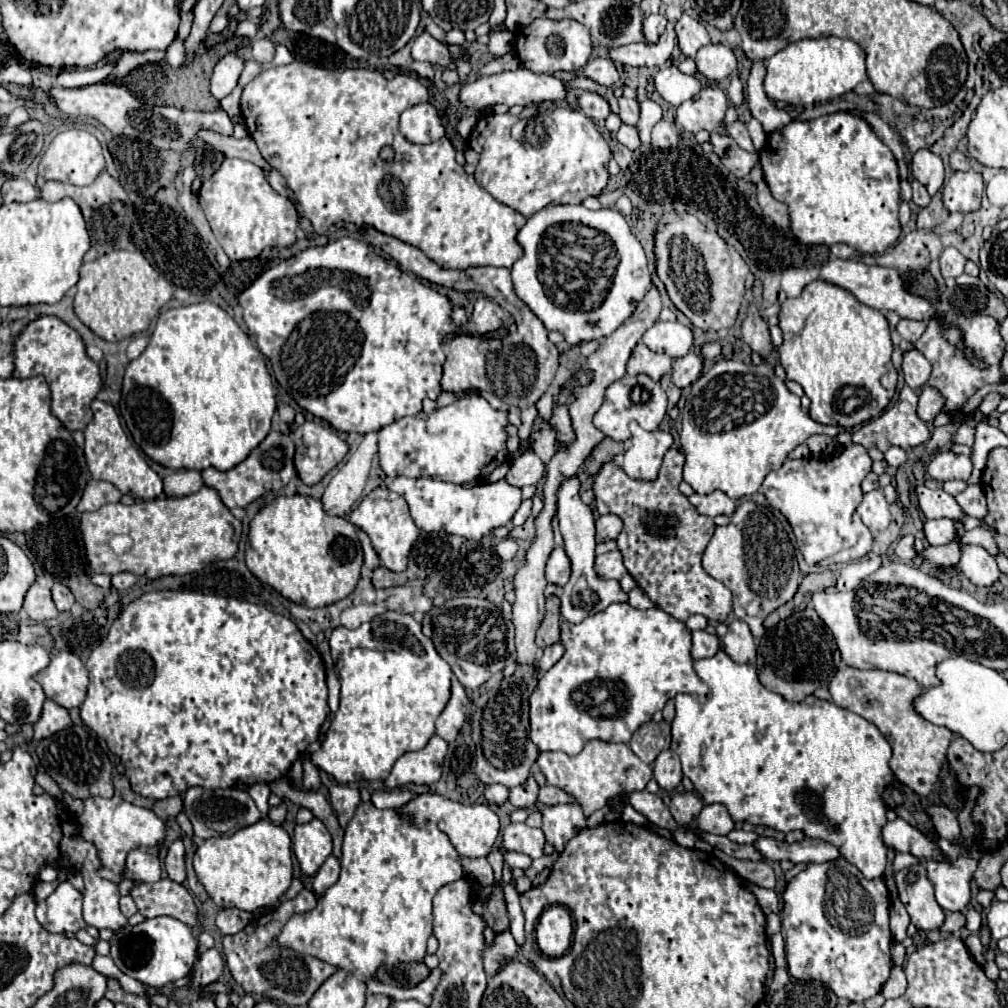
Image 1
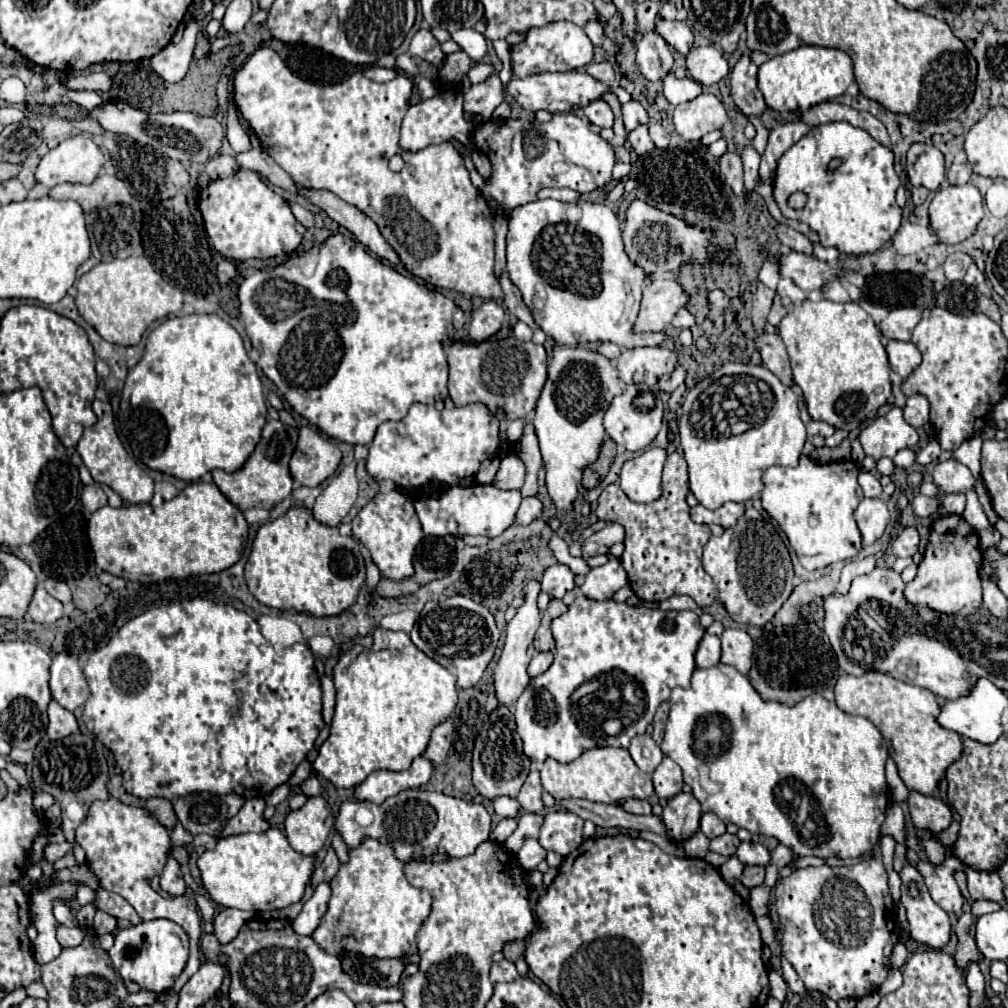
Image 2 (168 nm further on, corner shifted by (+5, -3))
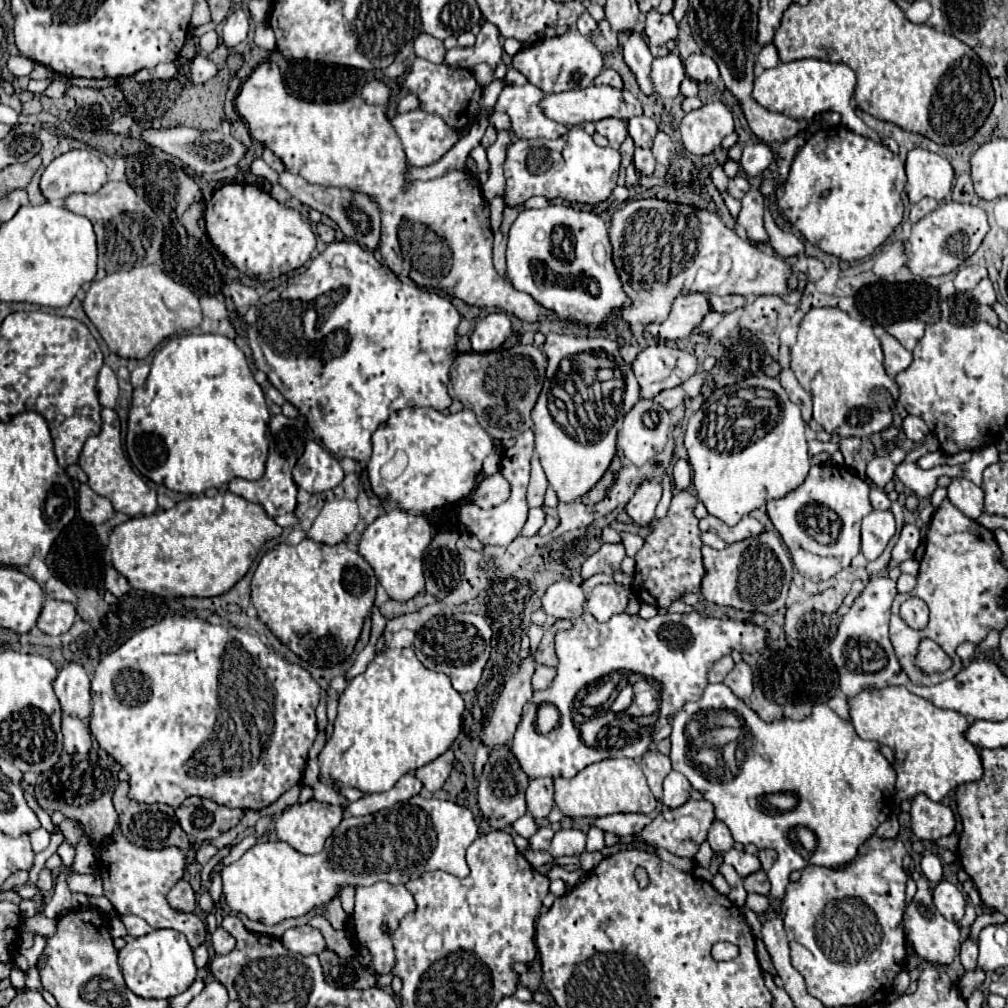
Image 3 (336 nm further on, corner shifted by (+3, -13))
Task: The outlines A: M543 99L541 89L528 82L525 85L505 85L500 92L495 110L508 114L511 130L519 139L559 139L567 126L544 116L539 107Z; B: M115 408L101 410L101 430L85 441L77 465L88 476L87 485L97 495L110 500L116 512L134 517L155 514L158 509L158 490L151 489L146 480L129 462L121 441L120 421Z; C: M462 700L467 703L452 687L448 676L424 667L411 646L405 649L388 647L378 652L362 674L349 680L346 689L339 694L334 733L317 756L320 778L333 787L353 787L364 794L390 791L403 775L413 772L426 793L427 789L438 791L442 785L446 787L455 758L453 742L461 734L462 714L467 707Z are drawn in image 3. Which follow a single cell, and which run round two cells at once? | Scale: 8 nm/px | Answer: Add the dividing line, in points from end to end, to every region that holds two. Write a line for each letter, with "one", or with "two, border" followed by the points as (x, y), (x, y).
A: one
B: one
C: two, border (451, 747), (420, 766), (415, 772)

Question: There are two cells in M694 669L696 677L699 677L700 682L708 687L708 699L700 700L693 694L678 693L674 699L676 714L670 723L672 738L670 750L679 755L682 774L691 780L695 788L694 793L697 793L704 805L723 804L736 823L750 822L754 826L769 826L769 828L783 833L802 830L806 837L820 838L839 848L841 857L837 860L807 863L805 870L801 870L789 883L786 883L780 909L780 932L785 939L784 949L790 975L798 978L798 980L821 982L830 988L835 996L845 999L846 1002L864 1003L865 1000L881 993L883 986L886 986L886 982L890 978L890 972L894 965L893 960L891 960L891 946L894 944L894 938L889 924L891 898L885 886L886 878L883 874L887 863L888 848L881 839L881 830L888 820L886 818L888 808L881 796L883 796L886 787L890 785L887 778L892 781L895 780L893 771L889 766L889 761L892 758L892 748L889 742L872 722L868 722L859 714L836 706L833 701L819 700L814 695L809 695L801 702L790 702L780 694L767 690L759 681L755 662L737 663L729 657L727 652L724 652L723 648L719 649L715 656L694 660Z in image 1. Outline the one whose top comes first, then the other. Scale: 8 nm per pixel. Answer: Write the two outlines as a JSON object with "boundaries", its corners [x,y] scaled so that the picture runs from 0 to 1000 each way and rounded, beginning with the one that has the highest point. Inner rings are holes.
{"boundaries":[[[[717,643],[713,644],[709,651],[688,655],[688,664],[690,672],[693,672],[694,677],[702,682],[702,693],[694,694],[684,688],[673,688],[670,689],[669,699],[671,708],[667,717],[665,717],[667,732],[665,744],[674,749],[677,768],[686,774],[689,782],[688,787],[691,787],[698,799],[717,798],[730,816],[744,815],[748,819],[763,819],[763,821],[777,826],[796,823],[800,830],[813,831],[832,841],[835,851],[838,851],[842,857],[852,862],[859,873],[878,870],[876,865],[879,861],[881,841],[878,839],[876,832],[874,832],[874,823],[881,813],[879,812],[881,802],[874,790],[876,790],[876,785],[879,781],[883,779],[883,775],[880,775],[880,772],[886,775],[888,771],[882,760],[882,755],[885,752],[885,742],[879,732],[874,729],[872,723],[865,716],[861,716],[861,714],[852,710],[852,708],[837,704],[833,700],[829,700],[826,695],[813,694],[808,689],[801,690],[795,696],[781,695],[774,688],[761,685],[755,679],[749,657],[731,658],[723,652],[721,647],[718,647]]],[[[834,849],[822,855],[801,856],[799,863],[780,876],[774,902],[774,925],[779,932],[782,965],[792,972],[814,974],[839,994],[854,996],[873,986],[887,957],[884,952],[887,931],[882,917],[884,891],[878,872],[859,873],[852,862]]]]}

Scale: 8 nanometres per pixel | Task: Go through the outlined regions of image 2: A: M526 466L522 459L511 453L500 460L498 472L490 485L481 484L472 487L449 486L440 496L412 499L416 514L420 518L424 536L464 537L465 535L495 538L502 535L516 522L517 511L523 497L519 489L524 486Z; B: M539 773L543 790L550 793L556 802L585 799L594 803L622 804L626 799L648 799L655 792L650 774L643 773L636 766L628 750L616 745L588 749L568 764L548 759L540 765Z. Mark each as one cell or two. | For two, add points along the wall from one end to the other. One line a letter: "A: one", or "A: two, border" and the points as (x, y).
A: two, border (490, 485), (501, 489), (518, 489)
B: one

